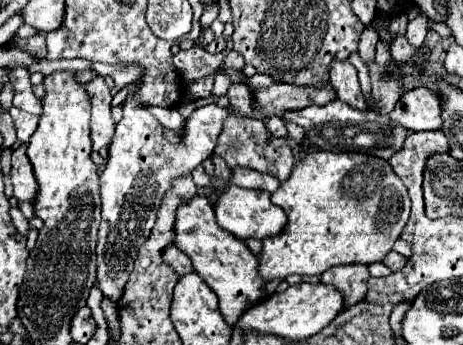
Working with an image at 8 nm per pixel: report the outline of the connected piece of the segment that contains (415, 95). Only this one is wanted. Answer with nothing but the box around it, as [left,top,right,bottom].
[389,86,443,132]

